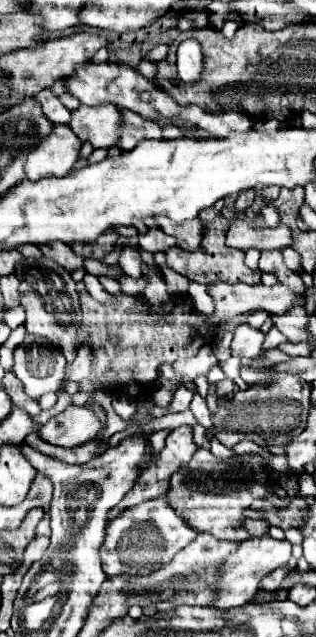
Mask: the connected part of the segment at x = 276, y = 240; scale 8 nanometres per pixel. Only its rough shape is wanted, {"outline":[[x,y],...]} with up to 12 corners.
{"outline":[[235,216],[227,246],[239,250],[283,250],[291,230],[255,228]]}

